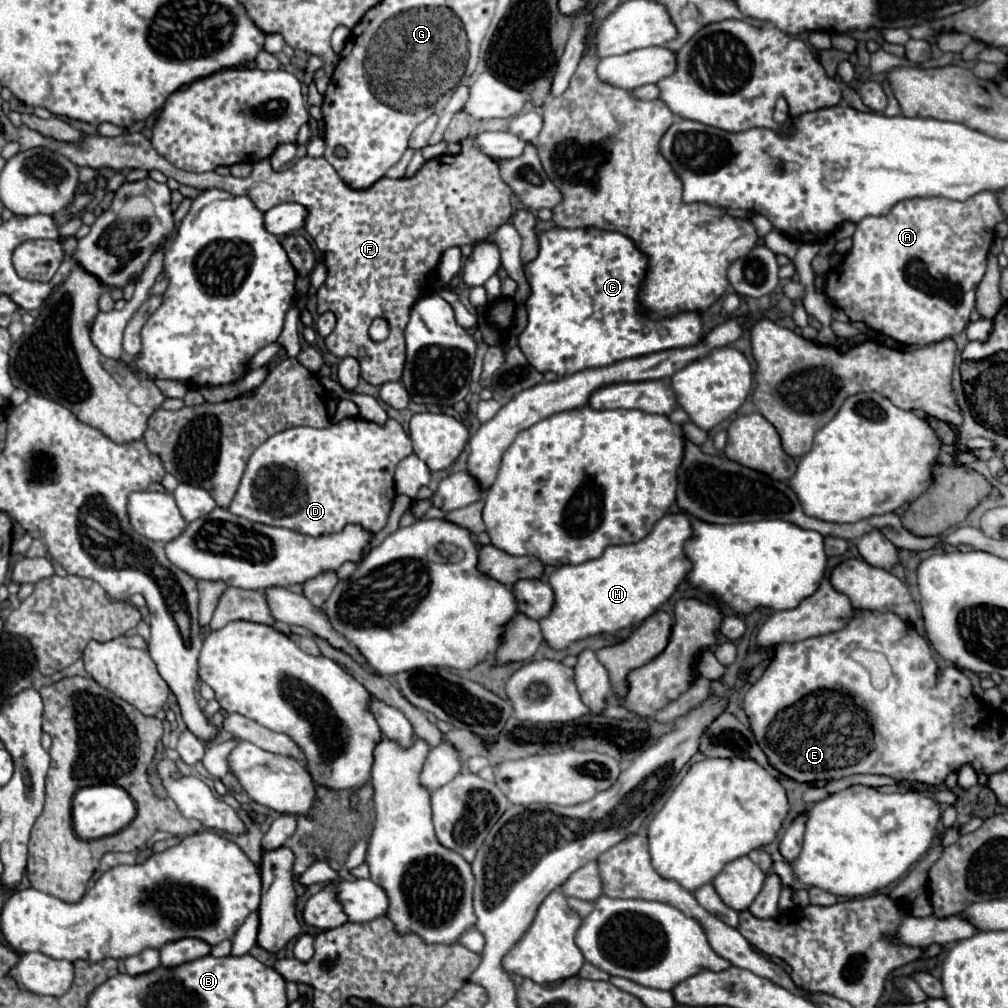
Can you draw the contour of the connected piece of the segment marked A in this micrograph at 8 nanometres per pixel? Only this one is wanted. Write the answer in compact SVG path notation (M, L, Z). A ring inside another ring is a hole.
M981 191L965 201L951 201L951 199L909 199L909 201L901 201L897 203L887 215L883 217L865 217L863 221L857 223L857 231L853 234L853 247L851 251L843 257L843 261L835 267L835 271L829 271L825 277L825 295L829 297L829 301L833 303L833 307L845 311L845 315L851 321L865 321L873 331L887 335L899 343L915 343L915 345L929 345L929 343L937 343L941 339L949 339L959 335L967 323L969 323L969 315L975 307L975 289L979 285L979 281L985 275L987 269L987 253L989 247L995 239L995 225L1001 223L1005 219L1005 213L1001 211L995 193L991 191Z

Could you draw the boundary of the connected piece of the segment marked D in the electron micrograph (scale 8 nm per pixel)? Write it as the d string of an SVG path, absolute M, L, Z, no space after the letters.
M345 417L337 423L333 423L331 427L327 429L315 429L315 427L293 427L293 429L285 429L281 433L275 433L273 437L269 437L263 445L259 445L249 463L247 463L247 469L245 469L245 475L239 483L239 489L231 501L231 507L229 511L233 515L239 515L239 517L245 517L249 519L251 523L263 523L263 525L271 525L271 527L285 527L285 529L293 529L297 533L303 533L303 535L309 535L309 537L317 537L317 535L327 535L327 533L337 533L337 531L343 531L345 525L349 523L357 523L361 525L365 531L369 533L377 533L385 527L385 511L387 511L387 517L389 517L389 511L393 507L393 499L395 499L395 487L393 487L393 473L395 473L395 467L401 459L405 459L407 455L413 453L413 447L411 447L411 439L409 435L403 431L403 427L395 421L395 419L387 419L385 425L377 425L373 421L365 421L361 417Z

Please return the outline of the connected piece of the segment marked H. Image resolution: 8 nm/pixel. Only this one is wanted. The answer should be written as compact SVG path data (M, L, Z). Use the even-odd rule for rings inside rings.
M685 513L665 515L653 531L631 545L609 545L605 553L581 565L563 565L549 575L555 603L547 617L539 619L543 639L553 649L565 649L579 639L615 633L641 625L677 589L689 571L683 543L689 539L689 517Z

